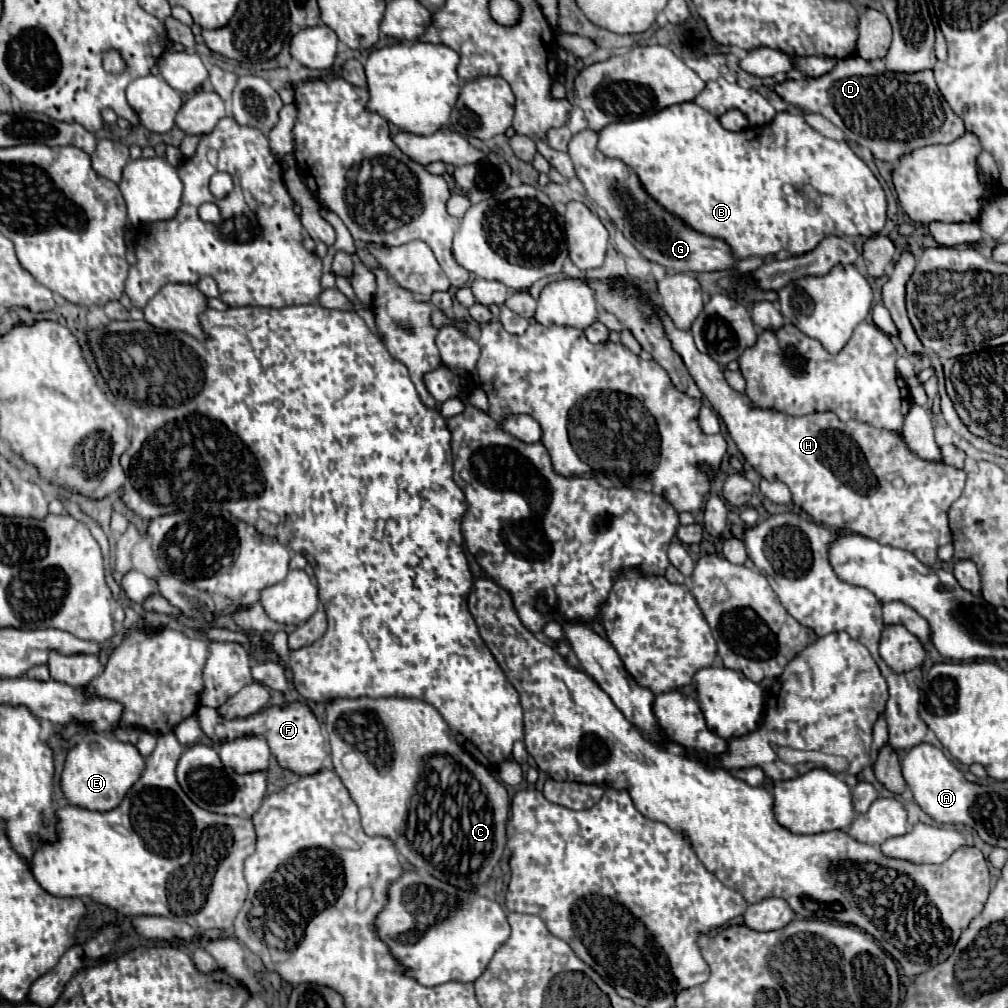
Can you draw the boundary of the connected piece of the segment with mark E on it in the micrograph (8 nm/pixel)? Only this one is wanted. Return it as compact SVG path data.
M86 732L82 740L68 752L64 770L60 776L60 788L66 800L74 806L106 812L116 808L130 786L140 778L144 770L144 758L130 742L120 742L104 732Z

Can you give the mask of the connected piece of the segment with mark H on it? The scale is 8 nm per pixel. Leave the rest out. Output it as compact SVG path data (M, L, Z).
M660 312L660 316L672 348L682 356L700 392L722 416L744 460L762 478L788 484L794 504L822 526L856 532L880 544L904 548L922 564L936 564L938 548L952 540L946 514L964 490L964 470L944 462L922 460L906 446L898 432L856 420L840 422L832 412L788 416L752 406L746 394L726 384L720 364L698 352L690 332L678 330L666 314Z

